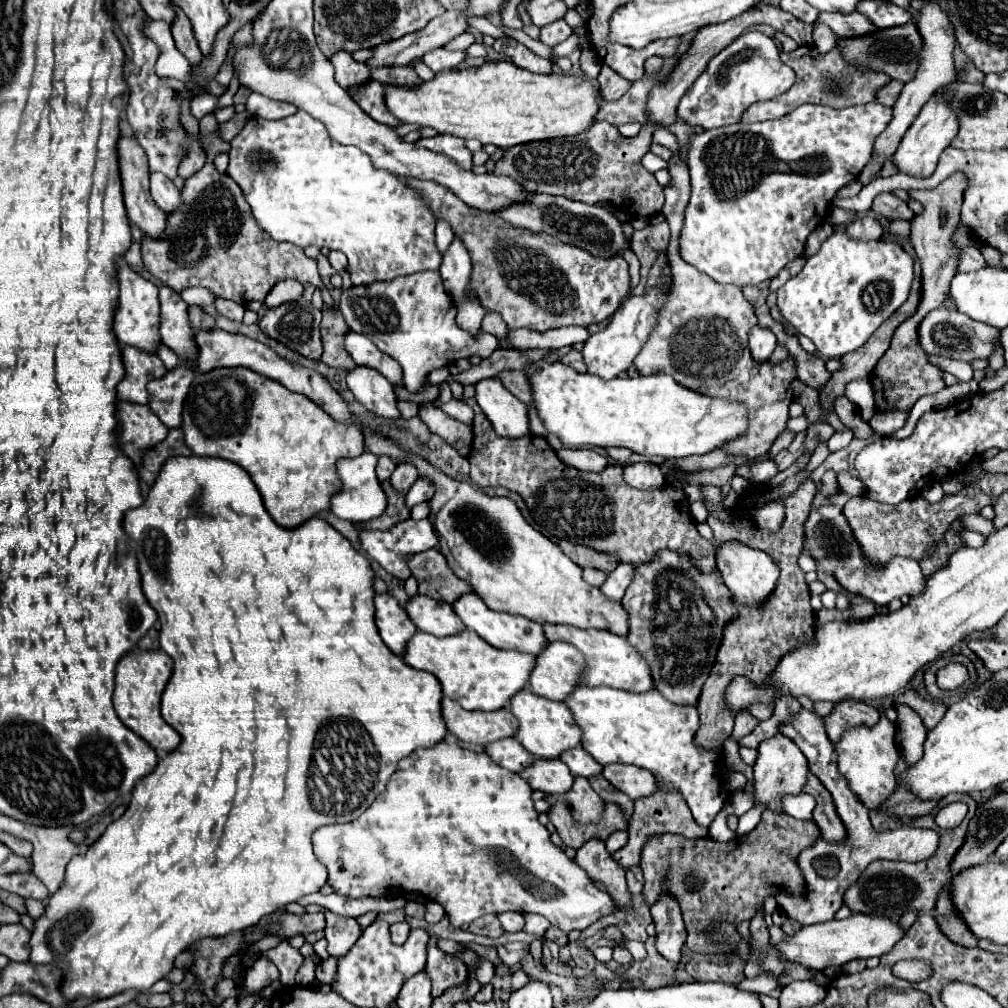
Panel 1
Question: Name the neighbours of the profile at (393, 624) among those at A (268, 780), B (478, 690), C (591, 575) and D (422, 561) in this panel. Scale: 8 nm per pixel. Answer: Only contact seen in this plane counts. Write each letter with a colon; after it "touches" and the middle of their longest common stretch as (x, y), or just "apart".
A: touches (379, 632)
B: touches (407, 643)
C: apart
D: apart

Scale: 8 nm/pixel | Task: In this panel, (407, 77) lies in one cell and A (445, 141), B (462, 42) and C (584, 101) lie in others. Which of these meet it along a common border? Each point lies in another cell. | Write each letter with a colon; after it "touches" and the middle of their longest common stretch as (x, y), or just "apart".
A: apart
B: apart
C: touches (403, 85)

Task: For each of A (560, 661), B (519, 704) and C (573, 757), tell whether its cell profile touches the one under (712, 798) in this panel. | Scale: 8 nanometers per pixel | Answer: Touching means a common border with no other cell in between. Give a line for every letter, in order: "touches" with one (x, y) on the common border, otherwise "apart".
A: touches (571, 690)
B: touches (574, 720)
C: touches (591, 756)

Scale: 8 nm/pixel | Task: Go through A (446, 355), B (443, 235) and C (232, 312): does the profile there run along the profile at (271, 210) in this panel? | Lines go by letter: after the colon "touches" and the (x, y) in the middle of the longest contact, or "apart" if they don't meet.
A: touches (396, 277)
B: touches (434, 240)
C: apart

